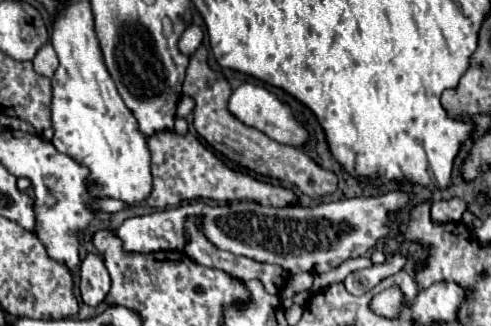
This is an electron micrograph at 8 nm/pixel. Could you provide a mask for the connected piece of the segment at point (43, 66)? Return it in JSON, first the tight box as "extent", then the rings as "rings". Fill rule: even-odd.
{"extent":[33,44,59,78],"rings":[[[45,44],[45,46],[37,52],[37,56],[33,58],[33,68],[35,68],[35,72],[41,74],[41,76],[51,78],[53,72],[57,70],[57,66],[59,66],[59,60],[57,60],[57,54],[55,54],[55,50],[53,50],[51,44]]]}

